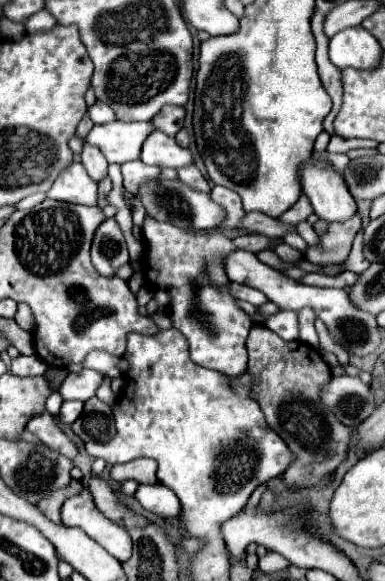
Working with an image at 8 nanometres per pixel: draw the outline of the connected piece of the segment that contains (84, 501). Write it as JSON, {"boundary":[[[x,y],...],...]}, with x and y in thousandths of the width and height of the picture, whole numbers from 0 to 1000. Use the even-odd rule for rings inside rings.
{"boundary":[[[213,842],[208,852],[171,859],[171,866],[161,869],[161,900],[223,914],[229,924],[265,938],[312,969],[332,966],[343,955],[343,928],[332,914],[317,904],[301,904],[286,893],[275,893],[249,876],[229,842]]]}

